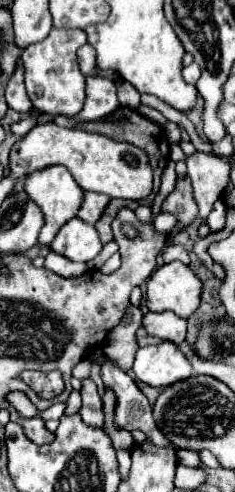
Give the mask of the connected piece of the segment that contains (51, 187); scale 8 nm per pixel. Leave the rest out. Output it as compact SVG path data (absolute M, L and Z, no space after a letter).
M47 167L47 171L35 171L35 175L29 175L27 177L27 183L25 183L25 191L31 193L33 199L37 199L39 207L43 209L45 213L45 225L41 229L41 235L39 235L39 243L41 245L49 245L59 227L63 227L63 223L67 223L69 219L73 219L83 203L83 189L75 183L75 179L71 179L71 173L65 169L65 167Z

